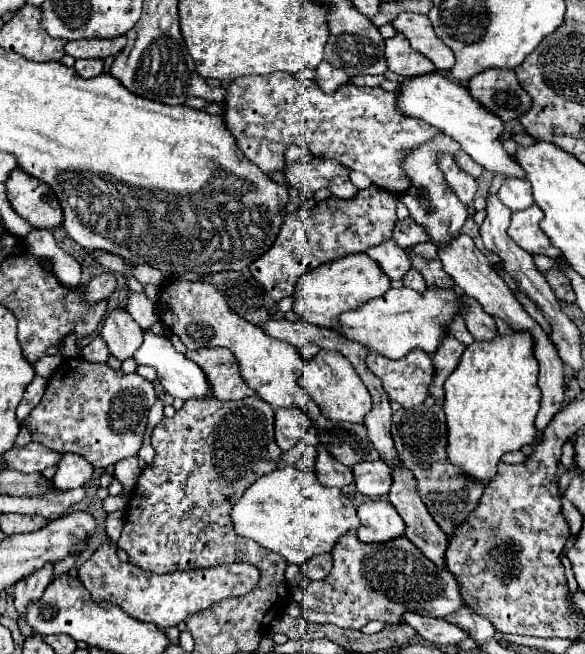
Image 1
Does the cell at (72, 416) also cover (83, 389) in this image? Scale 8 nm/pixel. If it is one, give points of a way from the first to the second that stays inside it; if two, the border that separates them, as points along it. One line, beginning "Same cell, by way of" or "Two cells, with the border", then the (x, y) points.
Same cell, by way of (76, 406)

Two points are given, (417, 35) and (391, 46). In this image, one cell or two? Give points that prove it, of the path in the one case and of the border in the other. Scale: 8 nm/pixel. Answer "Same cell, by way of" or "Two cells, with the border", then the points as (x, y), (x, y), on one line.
Two cells, with the border (397, 34), (402, 34), (407, 38), (411, 48), (427, 57), (428, 61), (435, 65), (436, 71)

